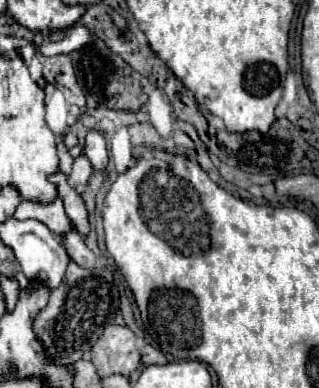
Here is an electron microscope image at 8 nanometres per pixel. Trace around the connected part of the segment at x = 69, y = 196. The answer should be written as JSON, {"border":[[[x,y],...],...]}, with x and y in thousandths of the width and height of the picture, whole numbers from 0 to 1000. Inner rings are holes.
{"border":[[[182,438],[182,443],[157,448],[150,459],[169,469],[169,479],[182,479],[182,510],[194,510],[194,521],[201,521],[201,541],[226,572],[226,588],[251,608],[270,608],[282,598],[282,572],[276,572],[276,541],[270,541],[257,505],[232,490],[232,479],[219,479],[213,454],[201,443]]]}

